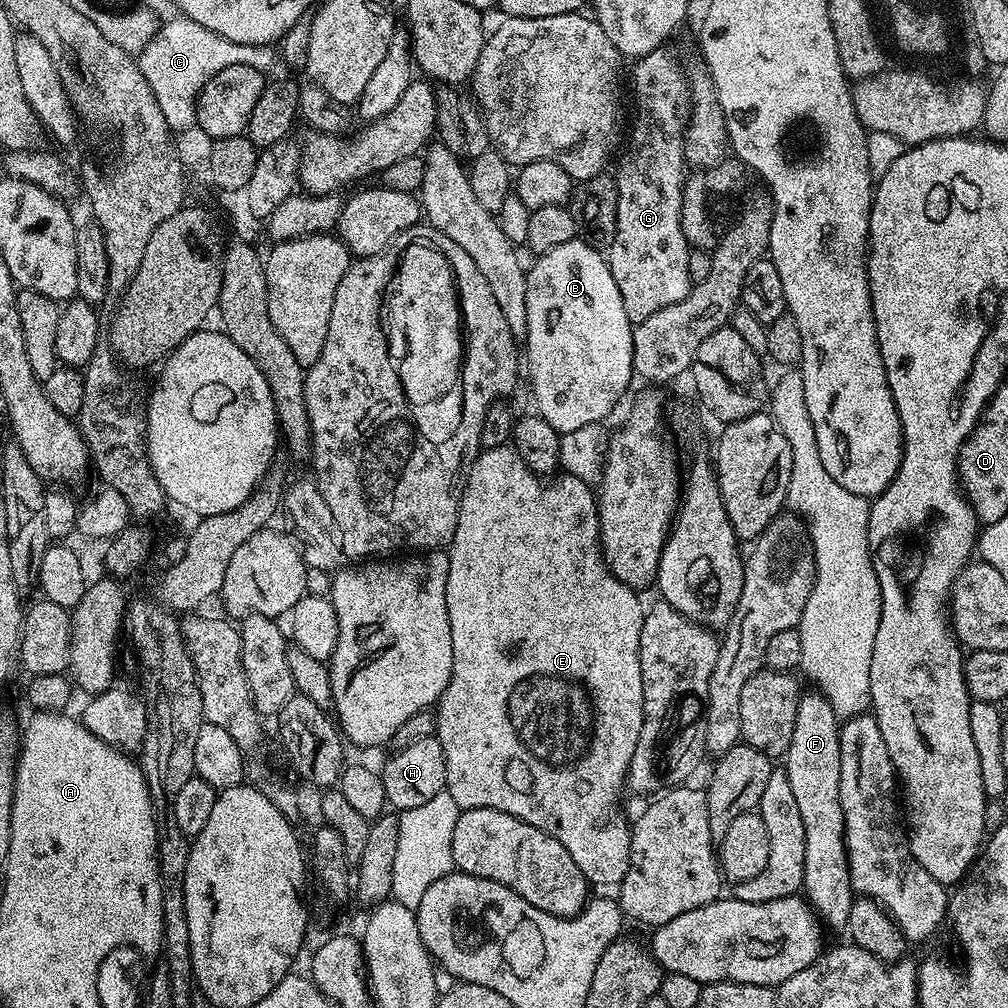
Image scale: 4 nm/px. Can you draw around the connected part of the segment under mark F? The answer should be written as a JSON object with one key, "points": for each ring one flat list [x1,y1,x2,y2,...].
{"points":[[818,690,805,691,799,700,794,731,782,770,790,778,798,810,802,813,802,826,806,826,806,866,802,895,829,929,844,930,848,927,854,893,844,841,844,811,840,801,839,725,839,717,824,694]]}

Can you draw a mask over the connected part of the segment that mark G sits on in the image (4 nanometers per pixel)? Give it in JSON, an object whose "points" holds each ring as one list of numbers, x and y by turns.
{"points":[[661,46,654,49,650,54,639,57,632,68,632,88,636,91,636,121,632,124,632,137,628,140,628,149,621,151,620,165,614,169,616,185,618,186,618,226,612,239,607,245,606,259,610,274,614,274,614,283,618,285,618,294,622,294,622,306,626,306,626,318,633,326,646,322,650,314,658,314,666,306,674,306,674,302,682,302,682,298,688,296,688,291,693,286,690,278,690,245,686,234,682,232,682,206,686,203,684,196,684,172,686,173,686,161,684,159,684,129,686,127,686,105,690,100,690,76,680,65,680,60,668,49,668,46]]}

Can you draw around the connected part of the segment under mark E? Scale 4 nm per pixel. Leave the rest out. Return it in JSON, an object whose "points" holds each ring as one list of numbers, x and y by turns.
{"points":[[511,446,486,448,476,457,464,483,464,493,458,506,456,529,451,544,447,545,448,577,446,578,446,610,452,639,452,673,446,690,434,705,436,741,446,754,446,790,461,808,489,808,502,810,530,826,538,826,546,834,558,838,566,846,570,858,578,862,578,870,589,885,619,884,630,870,629,821,620,817,616,799,626,788,630,758,642,725,642,666,640,639,646,604,639,600,637,589,623,584,604,562,600,543,600,513,598,500,590,484,582,478,561,475,557,484,543,484,541,477,529,470,526,462]]}

